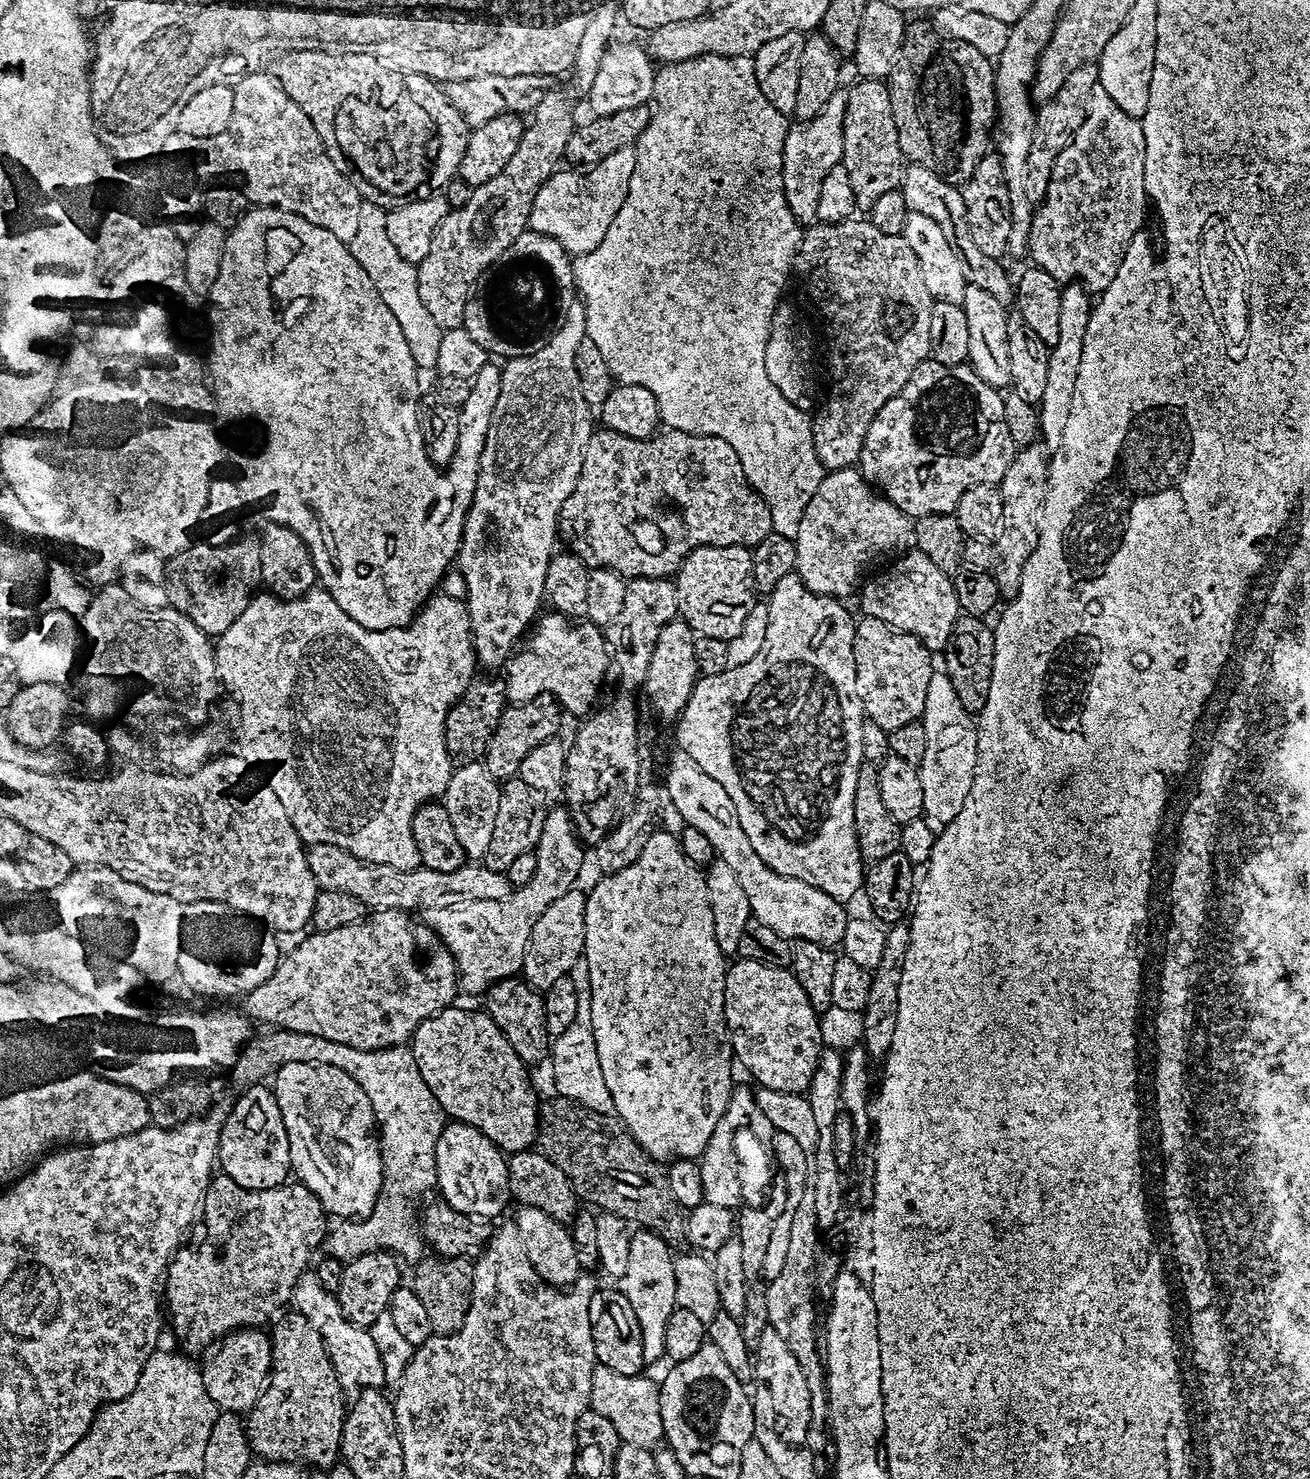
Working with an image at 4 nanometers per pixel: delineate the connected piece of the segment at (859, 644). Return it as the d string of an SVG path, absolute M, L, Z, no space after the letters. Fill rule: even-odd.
M864 616L856 620L854 630L854 666L858 678L858 698L862 698L865 717L873 720L887 733L919 721L926 706L926 690L930 690L930 680L934 671L933 653L918 638L905 632L898 632L878 618Z

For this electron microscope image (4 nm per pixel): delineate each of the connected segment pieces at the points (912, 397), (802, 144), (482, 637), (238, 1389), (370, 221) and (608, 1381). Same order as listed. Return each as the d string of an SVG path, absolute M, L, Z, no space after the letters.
M929 358L920 363L914 374L910 374L910 382L906 382L906 386L902 386L886 406L882 406L870 424L860 451L858 471L879 489L885 500L910 518L929 518L955 513L958 498L962 498L970 486L999 485L1010 462L1016 459L1017 451L1006 426L1004 396L982 382L967 363L955 364L951 368Z
M843 91L835 92L813 120L793 123L786 134L782 168L784 193L794 218L801 225L817 223L818 194L822 191L822 181L844 159L844 115L847 105L847 95Z
M573 302L558 334L554 334L542 350L533 356L508 360L502 368L502 394L498 394L490 430L484 435L478 482L464 523L458 557L460 576L468 591L468 617L481 669L503 669L507 665L510 649L533 627L542 612L540 603L543 605L546 600L546 566L550 566L558 548L560 511L566 498L574 494L574 486L578 486L586 446L594 431L594 412L583 397L578 370L575 369L578 344L585 337L583 303Z
M259 1327L242 1328L221 1336L207 1356L208 1361L200 1368L200 1377L206 1386L206 1394L210 1394L217 1409L221 1413L251 1412L258 1398L262 1398L268 1385L268 1377L272 1375L271 1335Z
M361 203L358 210L358 230L354 238L347 241L347 246L354 254L358 266L370 274L370 282L374 282L374 290L382 294L382 302L390 306L390 314L403 321L406 314L404 308L422 309L422 298L418 294L417 265L409 263L398 254L397 247L390 242L389 231L386 230L388 212L379 204Z
M597 1364L591 1376L591 1402L589 1407L602 1417L614 1423L614 1428L623 1443L644 1449L657 1449L664 1438L661 1418L661 1398L659 1383L646 1374L630 1376L618 1374L609 1367Z

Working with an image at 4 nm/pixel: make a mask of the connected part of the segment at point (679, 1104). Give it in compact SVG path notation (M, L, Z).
M657 830L646 842L641 854L632 865L626 866L625 869L612 875L601 875L600 881L589 891L586 896L586 938L584 939L584 954L582 959L588 963L588 992L590 993L590 1026L594 1026L594 1046L598 1046L598 1062L602 1065L602 1078L606 1081L606 1087L610 1090L610 1098L614 1098L616 1107L615 1115L619 1121L625 1125L630 1135L632 1135L640 1144L642 1150L646 1152L653 1160L657 1162L672 1162L677 1158L682 1160L691 1160L704 1155L706 1146L710 1142L710 1134L714 1134L714 1126L722 1118L726 1106L732 1097L734 1081L732 1081L732 1068L734 1069L734 1057L732 1054L732 1042L728 1038L728 1027L724 1021L724 974L726 971L726 957L722 949L718 946L718 938L714 938L714 914L710 914L710 898L706 894L706 882L704 881L705 873L682 854L682 846L675 835L672 836L663 830Z

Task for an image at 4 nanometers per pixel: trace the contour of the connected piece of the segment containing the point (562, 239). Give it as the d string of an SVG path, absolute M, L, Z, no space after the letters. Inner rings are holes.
M628 146L620 148L586 171L562 168L553 172L551 178L539 188L531 204L529 229L554 238L569 255L584 255L594 251L606 236L610 223L629 192L636 154L635 147Z

